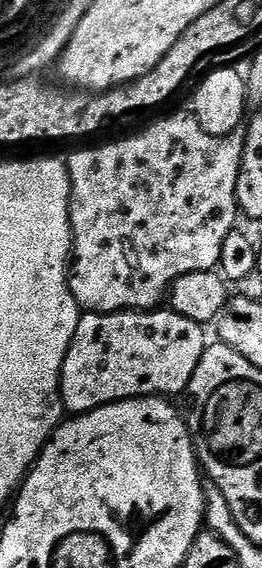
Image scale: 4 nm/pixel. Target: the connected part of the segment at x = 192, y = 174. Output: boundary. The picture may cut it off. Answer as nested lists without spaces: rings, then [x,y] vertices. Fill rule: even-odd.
[[[191,114],[185,116],[169,116],[166,120],[157,120],[150,128],[142,130],[138,136],[129,136],[126,140],[117,140],[114,144],[101,144],[98,148],[81,148],[73,157],[68,157],[67,167],[69,170],[69,221],[73,227],[73,250],[71,253],[71,267],[69,273],[69,289],[75,298],[75,302],[85,312],[152,312],[162,307],[161,299],[170,295],[174,282],[192,272],[211,272],[220,265],[223,254],[223,242],[227,234],[231,234],[238,227],[239,213],[237,211],[237,179],[241,173],[241,155],[243,154],[243,139],[240,135],[230,134],[227,136],[212,136],[199,126],[197,119]]]

